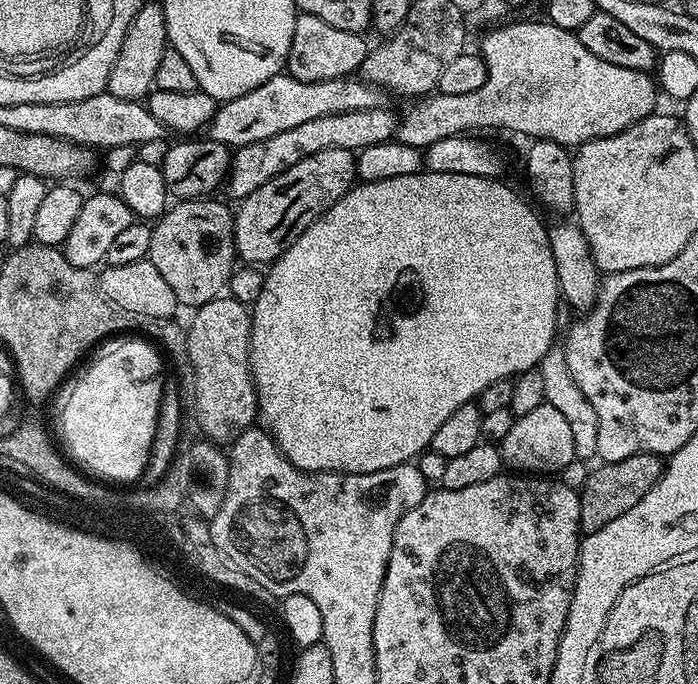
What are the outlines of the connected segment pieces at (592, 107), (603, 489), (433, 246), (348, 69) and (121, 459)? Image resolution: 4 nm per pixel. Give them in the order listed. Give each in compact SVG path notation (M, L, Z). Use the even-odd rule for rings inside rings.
M547 22L501 23L481 38L478 52L484 57L488 75L482 90L474 90L474 94L429 94L423 97L417 108L399 117L394 139L423 150L442 138L475 133L475 128L505 128L508 132L521 132L532 140L553 140L565 146L579 146L618 134L657 111L658 88L649 73L602 62L602 58L594 58L594 54L582 46L576 32L567 32Z
M643 452L634 454L630 458L622 458L618 462L609 464L601 463L600 468L596 468L584 480L584 485L579 485L580 493L580 530L587 534L594 530L602 530L606 522L614 522L630 506L638 506L642 498L658 482L658 478L664 473L665 461L659 456Z
M421 170L421 172L419 172L419 173L418 173L418 174L405 174L405 176L404 176L404 177L403 177L403 178L382 178L382 182L360 182L360 183L357 183L357 184L356 184L356 185L355 185L355 186L354 186L354 187L353 187L353 188L352 188L352 189L350 189L350 190L349 190L349 191L348 191L348 193L346 193L346 194L345 194L345 195L344 195L344 196L343 196L343 197L342 197L342 198L338 198L338 202L334 202L334 206L330 206L330 210L326 210L326 211L325 211L325 212L323 212L323 213L322 213L322 214L321 214L321 216L320 216L320 217L319 217L319 218L317 218L317 220L316 220L316 221L314 221L314 223L313 223L313 224L311 224L311 225L310 225L310 226L309 226L309 227L308 227L308 230L307 230L307 231L306 231L306 232L304 232L304 233L302 233L302 235L300 235L300 238L299 238L299 239L298 239L298 240L295 240L295 242L293 242L293 243L292 243L292 246L291 246L291 248L288 248L288 249L287 249L287 250L286 250L286 251L284 251L284 252L283 252L283 253L282 253L282 255L280 255L280 256L279 256L279 257L278 257L278 259L276 259L276 260L273 260L273 261L272 261L272 263L271 263L271 265L270 265L270 267L269 267L269 268L268 268L268 269L267 269L267 271L265 271L265 272L268 272L268 271L269 271L269 272L268 272L268 273L266 273L266 274L265 274L265 276L264 276L264 285L262 285L262 286L261 286L261 288L260 288L260 293L258 293L258 294L257 294L257 296L256 296L256 301L254 301L254 302L253 302L253 301L251 301L251 304L250 304L250 311L251 311L251 314L252 314L252 333L251 333L251 334L250 334L250 370L251 370L251 371L252 371L252 381L253 381L253 382L254 382L254 386L255 386L255 387L256 387L256 406L257 406L257 409L258 409L258 420L259 420L259 423L260 423L260 424L261 424L261 425L263 425L263 427L264 427L264 428L265 428L265 429L266 429L266 431L267 431L267 433L268 433L268 435L269 435L269 436L271 436L271 437L272 437L272 439L273 439L273 440L275 440L275 442L276 442L276 445L278 445L278 446L279 446L279 447L280 447L280 452L281 452L281 453L282 453L282 455L283 455L283 456L284 456L284 457L286 457L286 459L287 459L287 460L288 460L288 461L290 461L290 463L292 463L292 464L293 464L293 466L295 466L295 468L300 468L300 469L302 469L302 470L303 470L303 472L349 472L349 470L350 470L350 469L351 469L351 468L368 468L368 460L376 460L376 452L400 452L400 436L410 436L410 438L416 438L416 440L418 440L418 442L420 442L420 444L421 444L421 445L422 445L422 446L423 446L423 448L425 448L425 449L427 449L427 448L428 448L428 447L429 447L429 445L431 445L431 442L432 442L432 439L433 439L433 438L434 438L434 433L435 433L435 432L437 432L437 430L438 430L438 426L442 426L442 422L446 422L446 418L450 418L450 414L454 414L454 410L458 410L458 406L462 406L462 405L463 405L463 404L467 404L467 403L469 403L469 402L472 402L472 401L475 401L475 400L476 400L476 399L477 399L477 398L478 398L478 397L480 397L480 395L481 395L481 394L482 394L482 390L486 390L486 386L490 386L490 385L492 385L492 384L493 384L493 383L494 383L494 382L498 382L498 381L499 381L499 380L512 380L512 379L513 379L513 378L515 378L515 377L517 377L517 376L519 376L519 375L520 375L520 373L522 373L522 372L525 372L525 371L526 371L526 370L530 370L530 369L531 369L531 368L535 368L535 367L537 367L537 365L539 365L539 362L540 362L540 360L541 360L541 359L542 359L542 358L543 358L543 356L544 356L544 355L546 355L546 353L548 353L548 352L549 352L549 350L550 350L550 349L552 349L552 347L554 347L554 341L555 341L555 340L552 340L552 339L554 339L554 338L555 338L555 336L556 336L556 311L558 311L558 310L559 310L559 308L560 308L560 306L561 306L561 307L562 307L562 304L561 304L561 301L560 301L560 299L561 299L561 292L560 292L560 286L559 286L559 280L558 280L558 273L557 273L557 271L556 271L556 270L555 270L555 264L554 264L554 257L553 257L553 255L552 255L552 253L551 253L551 244L550 244L550 238L549 238L549 237L548 237L548 234L547 234L547 231L546 231L546 224L545 224L545 222L544 222L544 224L543 224L543 222L542 222L542 221L540 221L540 216L539 216L539 214L540 214L540 215L541 215L541 213L540 213L540 212L539 212L539 211L537 211L537 209L536 209L536 208L535 208L535 207L533 207L533 205L532 205L532 204L531 204L531 203L529 203L529 204L530 204L530 205L528 205L528 204L527 204L527 202L526 202L526 201L524 201L524 200L523 200L523 198L522 198L522 197L520 197L520 196L519 196L519 194L518 194L518 193L516 193L516 192L515 192L515 190L514 190L514 189L512 189L512 188L511 188L511 186L510 186L510 185L508 185L508 184L503 184L503 182L502 182L502 181L503 181L503 179L500 179L500 178L493 178L493 177L491 177L491 176L475 176L475 175L474 175L474 174L454 174L454 173L453 173L453 172L451 172L451 173L450 173L450 174L438 174L438 173L437 173L437 172L430 172L430 171L427 171L427 170ZM410 332L424 332L424 382L428 382L428 400L426 400L426 398L424 398L424 396L422 396L422 394L420 394L420 392L416 392L416 380L408 380L408 372L416 372L416 364L412 364L412 356L410 356Z
M300 12L294 22L294 38L290 42L287 75L298 78L300 82L326 82L342 80L359 73L368 57L370 44L358 32L338 30L338 26L330 26L330 22L322 22L322 18L314 18L314 14Z
M132 338L121 339L116 342L121 344L106 349L89 368L81 367L58 392L60 436L64 439L63 447L67 455L74 458L76 464L84 460L90 468L96 468L100 472L98 476L101 481L117 480L120 484L128 484L136 479L139 481L144 475L144 467L148 465L148 455L154 442L160 399L166 390L164 364L160 361L161 353L157 345L144 338L128 339Z

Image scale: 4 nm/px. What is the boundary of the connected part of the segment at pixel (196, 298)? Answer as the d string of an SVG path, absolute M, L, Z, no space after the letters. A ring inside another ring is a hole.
M201 198L199 200L182 200L173 203L152 224L150 234L150 250L146 259L151 262L162 274L162 279L170 285L170 290L174 290L174 298L177 305L188 307L188 310L201 308L206 302L210 302L215 296L221 295L228 284L228 279L232 276L232 267L238 264L236 255L236 243L234 242L234 219L233 209L223 199Z

